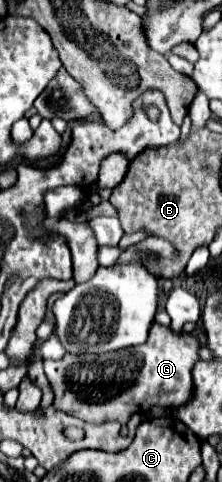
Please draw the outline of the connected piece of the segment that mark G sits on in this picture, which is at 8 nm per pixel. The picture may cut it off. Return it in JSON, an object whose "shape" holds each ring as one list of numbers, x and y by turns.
{"shape":[[153,323,145,343,137,347,125,347,121,351,111,351,105,355,73,355,65,353,59,361,45,361,45,375,53,387,53,407,65,413,71,413,89,423,107,423,119,421,127,423,133,413,147,413,151,407,177,409,183,407,193,397,193,365,199,361,199,339,185,331,173,331,161,323]]}

